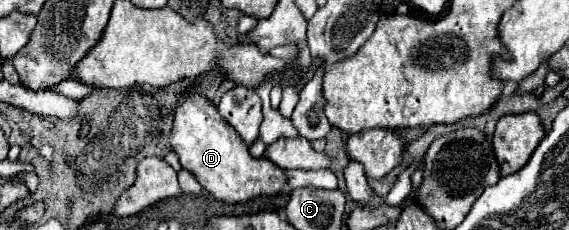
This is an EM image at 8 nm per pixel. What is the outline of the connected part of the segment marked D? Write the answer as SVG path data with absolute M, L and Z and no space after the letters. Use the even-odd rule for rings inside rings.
M189 92L181 96L175 108L175 124L171 132L173 150L179 154L179 162L189 170L199 184L213 194L217 200L237 204L247 202L255 196L271 196L285 188L285 170L275 166L271 160L251 156L247 144L229 126L217 108L201 94Z

